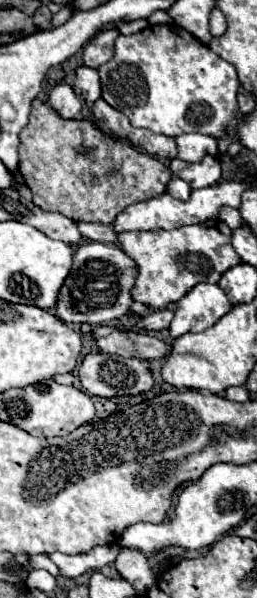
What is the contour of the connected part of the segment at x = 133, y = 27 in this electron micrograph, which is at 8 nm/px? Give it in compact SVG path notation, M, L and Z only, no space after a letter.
M139 19L139 21L129 21L129 23L123 23L123 25L119 25L117 29L119 29L119 33L121 35L133 35L133 33L139 33L141 29L145 29L149 23L145 21L145 19Z

